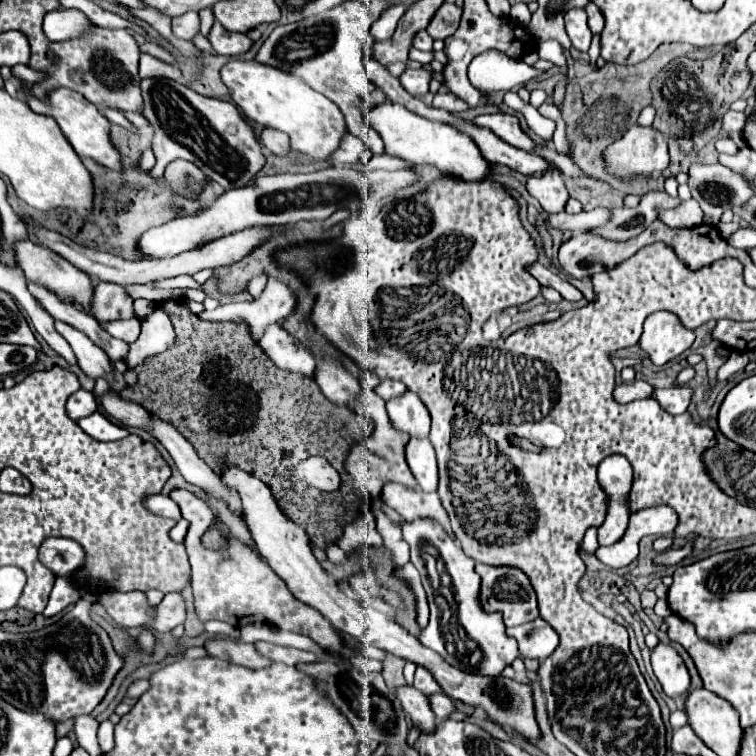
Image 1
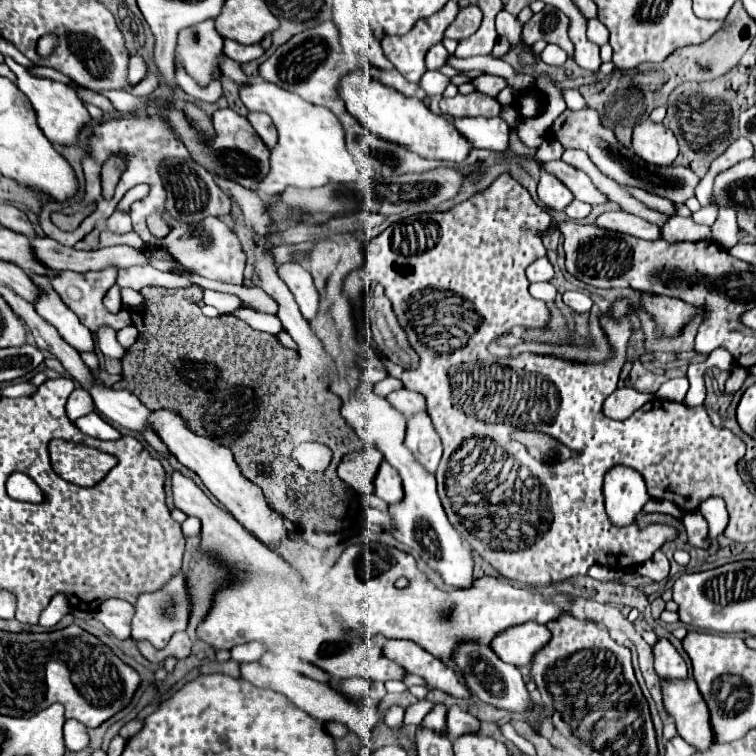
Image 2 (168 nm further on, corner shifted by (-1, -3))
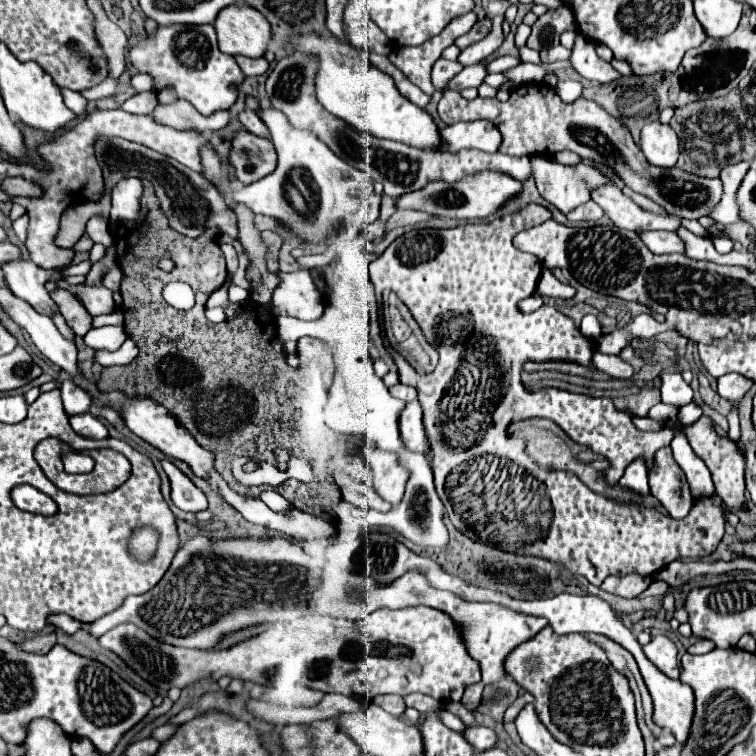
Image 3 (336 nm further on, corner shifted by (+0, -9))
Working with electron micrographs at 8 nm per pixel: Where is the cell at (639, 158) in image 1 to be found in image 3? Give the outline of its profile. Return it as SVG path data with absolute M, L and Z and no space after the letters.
M655 120L641 130L641 150L653 166L671 168L679 156L679 138L669 124Z

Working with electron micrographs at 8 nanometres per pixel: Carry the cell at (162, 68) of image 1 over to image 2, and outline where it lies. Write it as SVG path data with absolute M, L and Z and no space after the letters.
M146 74L146 78L140 80L136 86L132 86L130 92L132 92L134 96L148 96L148 94L152 94L158 86L160 86L158 76L156 76L156 74Z

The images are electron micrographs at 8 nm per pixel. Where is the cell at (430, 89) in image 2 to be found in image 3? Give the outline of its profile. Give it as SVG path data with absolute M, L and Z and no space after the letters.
M475 64L475 66L467 66L459 72L459 76L455 76L455 80L451 80L451 84L447 88L455 88L455 90L463 90L463 88L479 88L487 76L487 64Z

